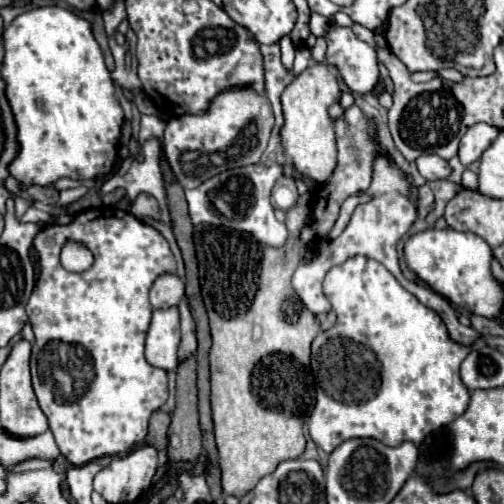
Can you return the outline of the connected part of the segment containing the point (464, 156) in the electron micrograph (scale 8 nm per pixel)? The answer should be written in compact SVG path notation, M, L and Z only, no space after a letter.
M476 124L472 128L468 128L468 132L464 134L464 138L460 140L460 162L464 166L476 162L482 156L482 152L488 148L488 144L498 136L500 128L490 126L490 124Z

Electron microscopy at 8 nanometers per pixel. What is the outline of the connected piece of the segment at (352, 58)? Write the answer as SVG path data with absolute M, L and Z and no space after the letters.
M332 24L328 34L326 62L336 66L344 84L356 94L368 94L378 82L378 58L376 50L354 36L350 28Z

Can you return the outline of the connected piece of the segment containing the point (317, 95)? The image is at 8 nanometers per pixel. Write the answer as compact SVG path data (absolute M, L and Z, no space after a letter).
M328 64L308 66L294 82L290 82L282 94L284 128L280 132L286 154L292 158L298 172L314 182L326 182L336 168L336 130L328 108L340 100L342 90L338 86L340 76Z

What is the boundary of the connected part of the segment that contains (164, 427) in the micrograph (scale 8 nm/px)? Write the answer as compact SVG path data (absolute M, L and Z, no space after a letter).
M156 410L150 418L150 428L148 428L146 442L152 444L156 450L164 450L166 442L162 442L162 438L168 436L168 428L170 428L170 416L162 410Z

